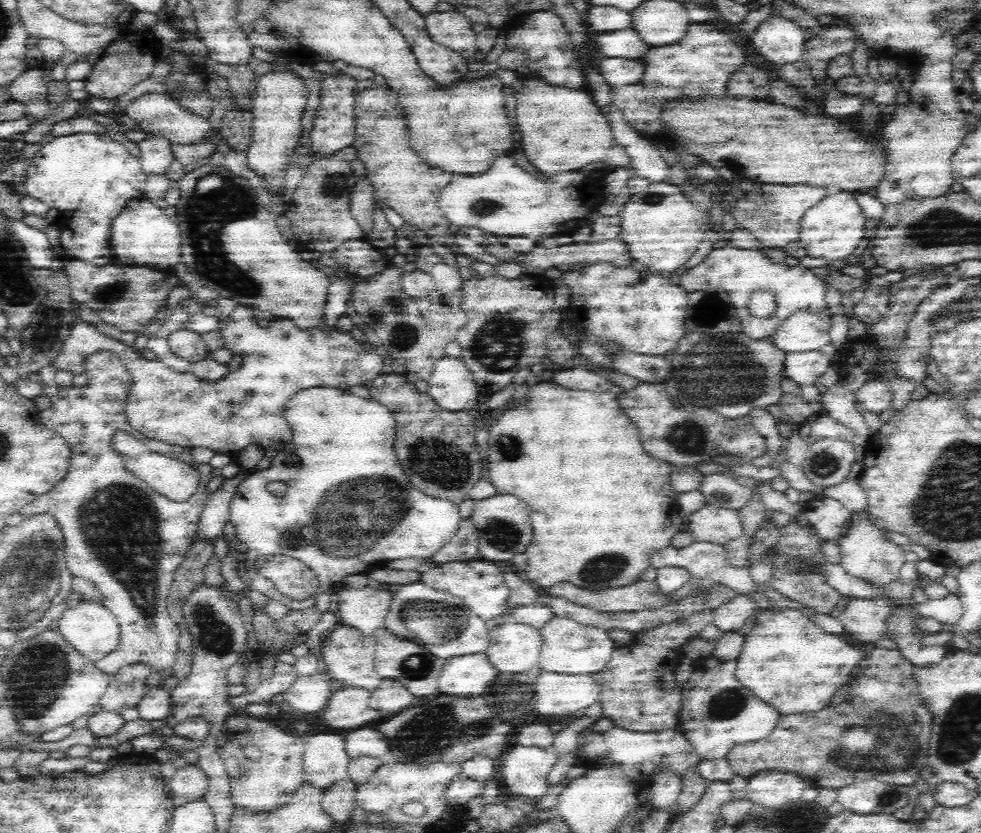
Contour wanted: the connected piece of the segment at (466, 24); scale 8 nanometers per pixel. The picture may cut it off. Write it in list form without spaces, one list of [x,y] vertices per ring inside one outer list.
[[[434,11],[424,17],[428,32],[436,41],[448,45],[466,60],[474,59],[479,48],[475,42],[476,33],[472,30],[472,22],[468,17],[458,11]]]

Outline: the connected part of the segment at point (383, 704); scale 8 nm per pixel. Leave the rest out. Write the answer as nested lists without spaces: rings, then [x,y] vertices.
[[[382,679],[380,684],[369,693],[370,706],[374,710],[380,712],[402,712],[404,708],[412,706],[412,694],[402,686],[402,684],[395,683],[390,679]]]

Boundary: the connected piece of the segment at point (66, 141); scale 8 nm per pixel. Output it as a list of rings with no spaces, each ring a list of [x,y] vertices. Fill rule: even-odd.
[[[78,132],[43,141],[26,169],[25,188],[27,196],[41,200],[66,216],[64,220],[68,222],[62,224],[61,236],[65,257],[104,264],[106,259],[114,256],[108,240],[108,220],[116,216],[128,201],[145,195],[146,181],[147,176],[140,170],[139,160],[122,142],[111,139],[104,132]]]

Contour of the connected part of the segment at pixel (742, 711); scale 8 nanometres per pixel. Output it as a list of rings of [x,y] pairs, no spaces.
[[[708,656],[694,660],[692,663],[694,672],[691,673],[688,681],[679,688],[682,704],[680,704],[678,729],[698,756],[725,758],[728,751],[735,746],[751,743],[766,736],[768,732],[772,732],[773,725],[776,724],[780,714],[776,709],[756,698],[756,695],[752,696],[752,692],[748,692],[748,689],[735,679],[736,661],[720,663],[714,657]]]

